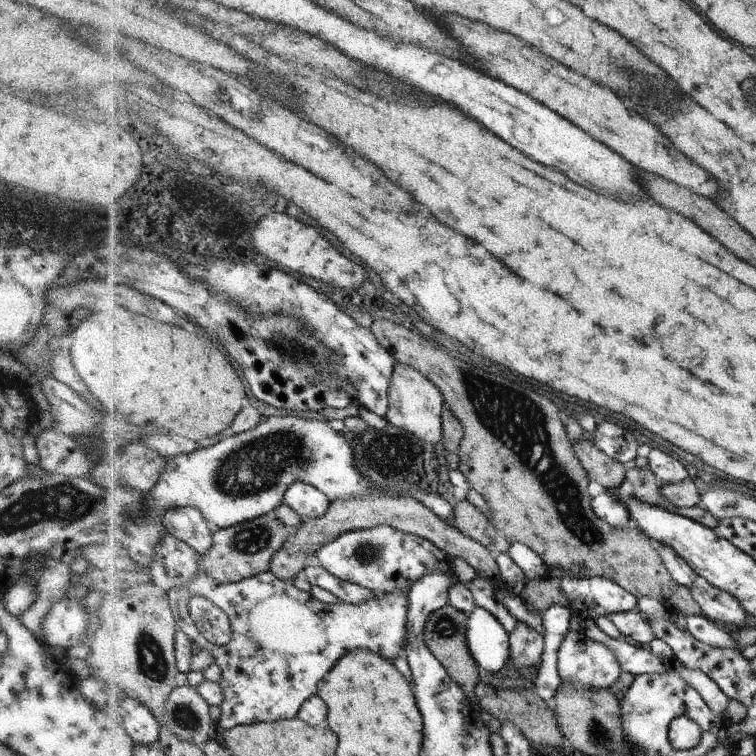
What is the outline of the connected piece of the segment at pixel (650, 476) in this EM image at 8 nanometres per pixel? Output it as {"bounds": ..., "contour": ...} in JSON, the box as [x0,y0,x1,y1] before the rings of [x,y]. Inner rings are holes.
{"bounds":[626,463,694,518],"contour":[[[635,463],[628,464],[626,467],[626,477],[634,488],[633,496],[636,496],[640,502],[648,502],[654,504],[654,506],[664,507],[670,512],[676,512],[676,514],[682,514],[682,516],[688,516],[692,518],[694,516],[694,510],[692,508],[678,508],[667,502],[666,497],[662,496],[660,488],[662,488],[662,482],[657,476],[648,468],[640,468]]]}

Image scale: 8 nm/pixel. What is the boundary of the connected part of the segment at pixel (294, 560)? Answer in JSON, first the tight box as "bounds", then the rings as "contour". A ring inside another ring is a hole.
{"bounds":[272,496,501,582],"contour":[[[364,496],[362,498],[350,500],[336,500],[331,503],[330,510],[322,518],[312,518],[312,520],[303,520],[302,524],[296,529],[291,529],[291,534],[284,548],[276,552],[272,560],[272,568],[281,579],[288,582],[294,582],[298,577],[304,575],[304,570],[314,562],[316,554],[320,548],[328,546],[337,538],[340,538],[347,532],[360,529],[369,529],[378,525],[388,524],[398,530],[422,536],[435,543],[441,551],[444,551],[450,557],[456,556],[462,558],[469,566],[472,566],[478,574],[486,578],[501,579],[499,566],[496,560],[490,554],[489,548],[484,547],[480,542],[464,536],[457,528],[442,522],[431,510],[428,510],[421,502],[418,502],[412,496]]]}

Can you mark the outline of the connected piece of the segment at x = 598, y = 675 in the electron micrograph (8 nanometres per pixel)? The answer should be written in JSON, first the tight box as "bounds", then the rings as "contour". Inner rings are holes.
{"bounds":[557,630,622,689],"contour":[[[568,630],[566,632],[557,656],[558,674],[561,682],[570,684],[572,688],[586,686],[594,689],[609,689],[618,680],[618,676],[622,674],[622,668],[620,668],[616,656],[614,656],[614,652],[608,646],[590,640],[582,630]]]}

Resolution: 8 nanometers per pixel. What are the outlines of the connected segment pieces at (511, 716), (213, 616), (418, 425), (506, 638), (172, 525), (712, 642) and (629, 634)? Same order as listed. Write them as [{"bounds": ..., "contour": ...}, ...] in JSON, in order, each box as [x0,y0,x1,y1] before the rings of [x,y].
[{"bounds":[475,684,565,749],"contour":[[[479,684],[475,687],[476,697],[479,699],[478,703],[482,708],[491,716],[494,716],[500,724],[506,722],[512,722],[514,726],[518,726],[524,733],[524,736],[528,739],[528,742],[537,742],[539,749],[552,746],[562,746],[565,741],[560,728],[558,728],[558,722],[556,722],[556,716],[551,709],[550,702],[545,701],[541,697],[537,696],[536,689],[534,690],[504,690],[504,688],[492,688],[488,684]]]},{"bounds":[190,596,233,646],"contour":[[[201,596],[190,598],[190,612],[210,642],[222,646],[232,640],[233,620],[226,610],[212,602],[210,598]]]},{"bounds":[385,362,446,444],"contour":[[[397,362],[395,364],[395,373],[392,374],[391,389],[388,390],[388,412],[385,419],[394,427],[408,430],[410,436],[418,436],[424,442],[434,442],[442,444],[443,409],[446,408],[446,402],[439,387],[434,382],[430,382],[420,371],[408,366],[406,363]]]},{"bounds":[468,607,511,673],"contour":[[[476,607],[468,616],[468,650],[487,673],[498,673],[511,660],[510,634],[485,608]]]},{"bounds":[166,507,217,556],"contour":[[[192,507],[170,510],[166,516],[166,525],[169,533],[191,544],[202,556],[212,552],[217,529],[200,510]]]},{"bounds":[686,615,742,652],"contour":[[[688,615],[686,619],[687,631],[700,642],[708,644],[708,646],[716,646],[716,648],[732,648],[736,652],[741,652],[742,648],[730,638],[729,632],[724,632],[722,628],[718,628],[716,624],[708,622],[706,617]]]},{"bounds":[605,610,655,647],"contour":[[[638,610],[612,612],[605,617],[616,626],[624,638],[637,646],[647,647],[655,638],[648,618],[644,618]]]}]

